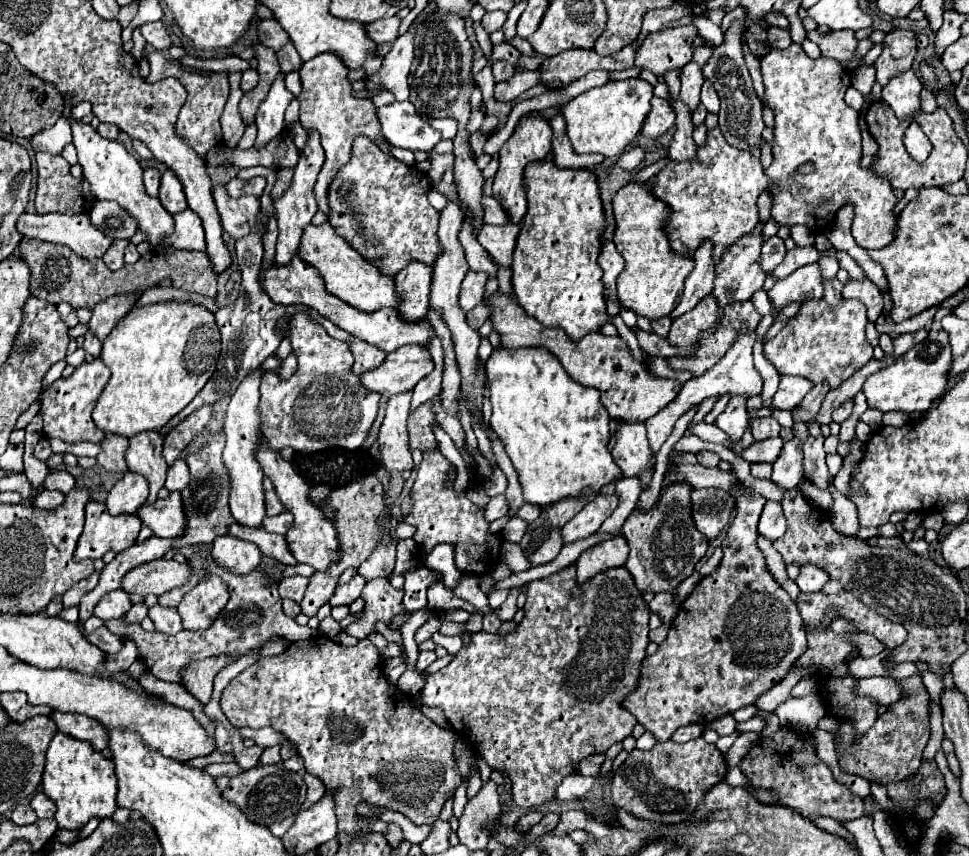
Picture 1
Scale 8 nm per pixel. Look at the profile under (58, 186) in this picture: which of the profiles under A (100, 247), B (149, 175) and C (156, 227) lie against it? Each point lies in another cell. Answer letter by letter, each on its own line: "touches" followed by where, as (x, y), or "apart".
A: touches (62, 212)
B: apart
C: touches (90, 189)

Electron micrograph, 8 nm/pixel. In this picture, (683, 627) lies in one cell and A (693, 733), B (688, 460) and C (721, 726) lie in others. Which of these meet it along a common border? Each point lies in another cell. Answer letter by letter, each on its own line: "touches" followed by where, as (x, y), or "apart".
A: touches (685, 725)
B: touches (744, 496)
C: touches (720, 717)

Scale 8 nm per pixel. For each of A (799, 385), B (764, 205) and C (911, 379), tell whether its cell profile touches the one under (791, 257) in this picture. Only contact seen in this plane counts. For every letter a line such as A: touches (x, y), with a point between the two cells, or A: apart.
A: apart
B: apart
C: apart

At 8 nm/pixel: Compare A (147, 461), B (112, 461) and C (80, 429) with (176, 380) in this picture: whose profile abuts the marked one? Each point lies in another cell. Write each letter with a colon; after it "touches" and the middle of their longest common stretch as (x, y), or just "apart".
A: touches (142, 431)
B: touches (118, 435)
C: touches (99, 395)

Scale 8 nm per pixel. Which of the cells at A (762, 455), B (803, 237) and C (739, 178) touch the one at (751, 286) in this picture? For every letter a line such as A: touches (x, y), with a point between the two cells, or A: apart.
A: apart
B: apart
C: touches (737, 239)

